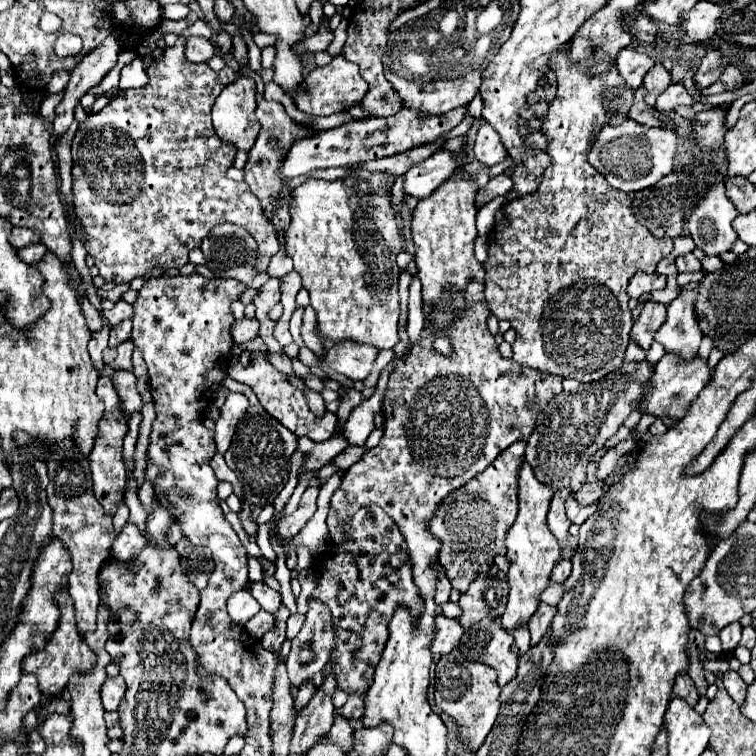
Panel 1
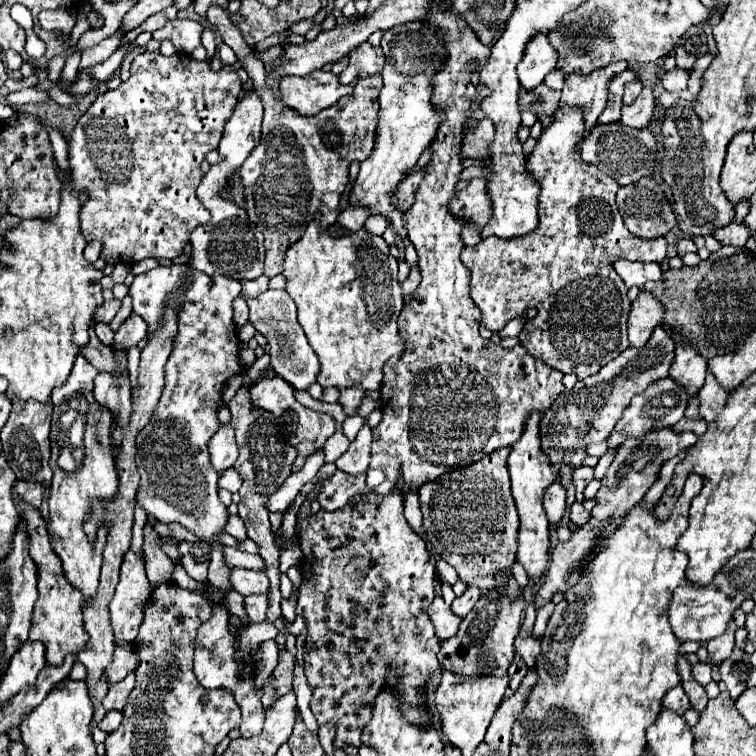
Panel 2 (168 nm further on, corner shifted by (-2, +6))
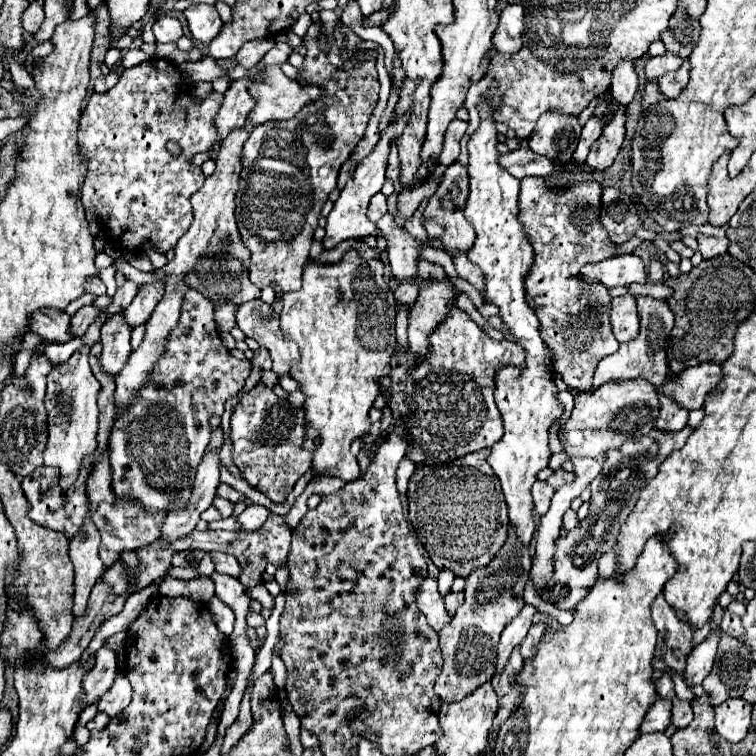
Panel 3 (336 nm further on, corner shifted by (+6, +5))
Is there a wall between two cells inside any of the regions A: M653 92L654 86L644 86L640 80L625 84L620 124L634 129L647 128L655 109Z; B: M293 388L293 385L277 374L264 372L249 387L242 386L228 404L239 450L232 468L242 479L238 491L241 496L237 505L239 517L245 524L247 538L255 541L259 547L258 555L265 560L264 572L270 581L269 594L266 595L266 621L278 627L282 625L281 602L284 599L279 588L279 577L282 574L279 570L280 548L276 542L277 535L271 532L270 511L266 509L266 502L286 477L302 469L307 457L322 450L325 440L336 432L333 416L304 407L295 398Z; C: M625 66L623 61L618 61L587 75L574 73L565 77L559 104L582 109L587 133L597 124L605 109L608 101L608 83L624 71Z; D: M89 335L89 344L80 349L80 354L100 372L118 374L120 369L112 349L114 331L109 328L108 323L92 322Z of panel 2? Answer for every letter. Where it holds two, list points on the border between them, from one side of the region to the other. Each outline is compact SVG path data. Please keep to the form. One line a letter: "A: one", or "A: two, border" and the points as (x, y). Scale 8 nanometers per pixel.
A: two, border (643, 85), (632, 102), (622, 104)
B: two, border (249, 387), (248, 393), (252, 402), (276, 418), (281, 434), (297, 450), (292, 471)
C: one
D: two, border (91, 328), (103, 343), (111, 346)

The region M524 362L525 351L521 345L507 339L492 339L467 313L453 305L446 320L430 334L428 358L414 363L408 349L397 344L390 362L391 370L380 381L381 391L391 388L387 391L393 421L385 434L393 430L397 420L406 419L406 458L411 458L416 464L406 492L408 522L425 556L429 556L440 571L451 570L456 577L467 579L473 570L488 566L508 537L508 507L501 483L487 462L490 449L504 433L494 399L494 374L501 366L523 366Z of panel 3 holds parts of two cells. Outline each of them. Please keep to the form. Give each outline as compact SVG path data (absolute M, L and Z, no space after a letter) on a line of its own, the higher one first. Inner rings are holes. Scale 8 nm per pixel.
M453 305L446 320L430 334L428 358L414 363L408 349L396 345L390 362L391 370L380 381L381 391L391 388L391 391L387 391L390 395L388 407L391 408L393 421L385 434L393 430L397 420L406 419L406 458L411 458L416 465L442 463L446 459L464 457L484 448L491 449L504 433L501 414L494 399L494 374L501 366L523 366L524 362L525 351L521 345L507 339L492 339L467 313Z
M484 448L464 457L446 459L442 463L416 465L406 492L409 504L407 519L425 556L429 556L440 571L451 570L456 577L461 576L464 579L467 579L473 570L480 569L480 566L488 566L508 537L508 507L502 494L501 483L487 462L489 453L490 449Z

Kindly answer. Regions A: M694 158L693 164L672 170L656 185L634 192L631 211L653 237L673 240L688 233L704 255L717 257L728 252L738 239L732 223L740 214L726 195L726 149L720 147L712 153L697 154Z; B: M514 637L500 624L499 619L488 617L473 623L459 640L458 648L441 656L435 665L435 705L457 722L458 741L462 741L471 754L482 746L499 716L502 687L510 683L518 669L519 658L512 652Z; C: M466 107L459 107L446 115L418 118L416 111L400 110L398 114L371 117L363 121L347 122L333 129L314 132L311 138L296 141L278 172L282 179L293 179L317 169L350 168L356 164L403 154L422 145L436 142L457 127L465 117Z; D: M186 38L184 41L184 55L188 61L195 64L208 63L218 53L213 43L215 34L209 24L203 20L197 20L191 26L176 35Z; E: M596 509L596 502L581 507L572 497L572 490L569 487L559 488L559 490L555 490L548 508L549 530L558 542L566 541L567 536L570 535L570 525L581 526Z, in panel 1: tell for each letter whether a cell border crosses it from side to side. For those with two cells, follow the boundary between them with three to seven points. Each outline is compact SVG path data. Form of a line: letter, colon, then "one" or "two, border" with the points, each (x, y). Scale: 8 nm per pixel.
A: two, border (724, 177), (719, 173), (711, 181), (705, 194), (686, 217), (684, 221), (686, 232)
B: two, border (458, 647), (458, 651), (465, 658), (490, 666), (495, 672), (496, 682), (501, 687)
C: one
D: two, border (186, 38), (190, 35), (201, 35), (212, 40)
E: two, border (571, 496), (565, 500), (565, 513), (571, 523)

